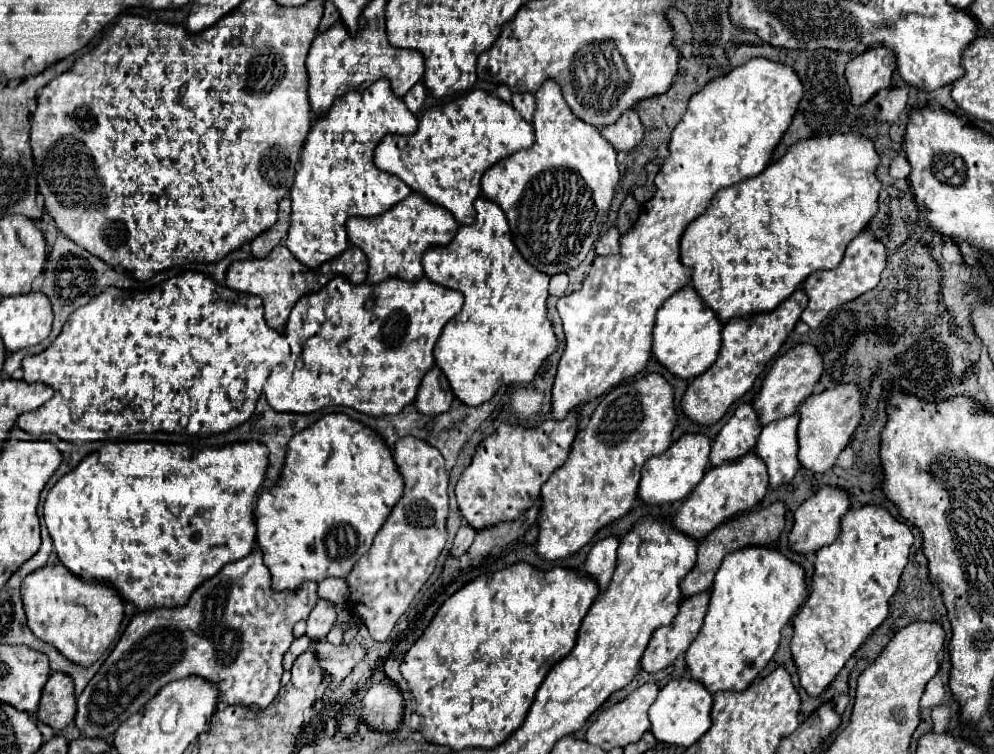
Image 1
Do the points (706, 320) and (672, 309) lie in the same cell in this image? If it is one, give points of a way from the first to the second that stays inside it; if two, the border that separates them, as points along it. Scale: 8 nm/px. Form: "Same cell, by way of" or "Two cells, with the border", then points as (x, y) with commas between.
Same cell, by way of (688, 319)

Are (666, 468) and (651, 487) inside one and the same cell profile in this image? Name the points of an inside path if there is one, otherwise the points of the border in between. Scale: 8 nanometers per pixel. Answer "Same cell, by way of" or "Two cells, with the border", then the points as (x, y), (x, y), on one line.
Same cell, by way of (660, 481)

